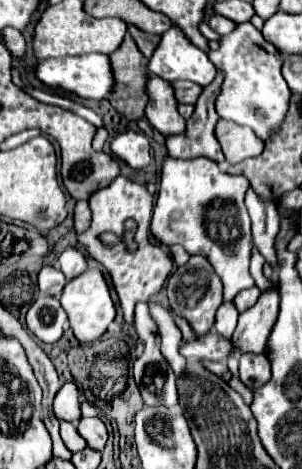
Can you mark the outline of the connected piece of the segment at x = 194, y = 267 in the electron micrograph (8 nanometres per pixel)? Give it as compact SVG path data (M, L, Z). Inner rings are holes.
M193 255L187 265L177 267L167 279L167 295L173 311L179 317L187 319L187 323L191 325L191 329L195 329L197 335L205 335L211 331L215 323L215 313L223 303L223 285L221 279L215 275L211 263L201 255Z

